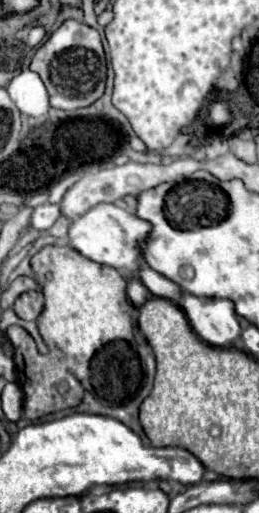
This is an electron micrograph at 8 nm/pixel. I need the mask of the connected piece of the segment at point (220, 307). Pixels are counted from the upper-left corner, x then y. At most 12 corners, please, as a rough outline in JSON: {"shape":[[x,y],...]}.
{"shape":[[183,292],[177,302],[211,346],[231,346],[241,328],[225,298]]}

